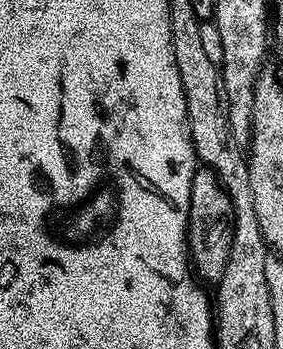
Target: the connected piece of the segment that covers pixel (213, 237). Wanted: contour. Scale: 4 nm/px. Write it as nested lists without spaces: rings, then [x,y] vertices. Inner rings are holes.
[[[205,168],[195,170],[186,225],[186,248],[192,269],[203,283],[216,284],[224,276],[224,264],[228,264],[228,252],[234,231],[233,216],[234,209],[230,198],[218,183],[218,177]]]

